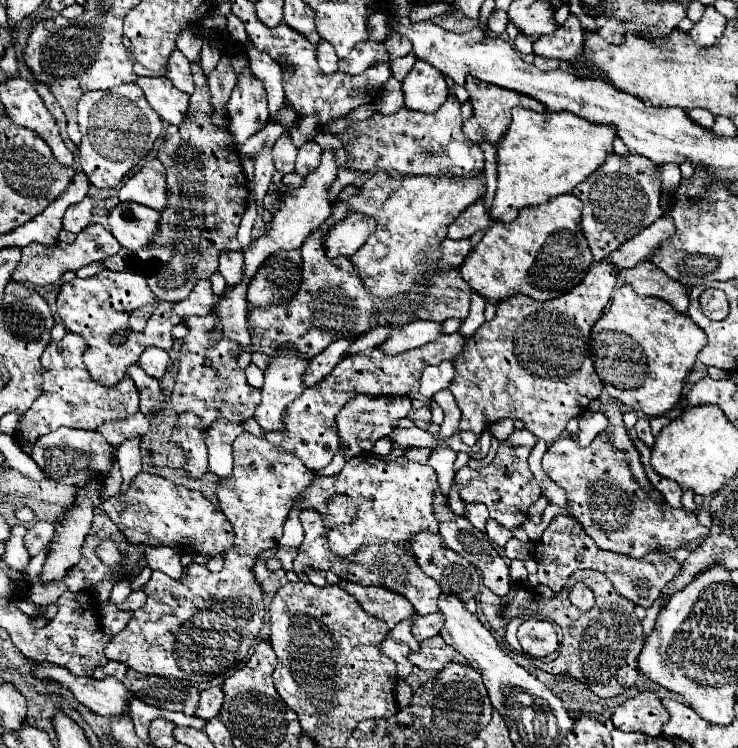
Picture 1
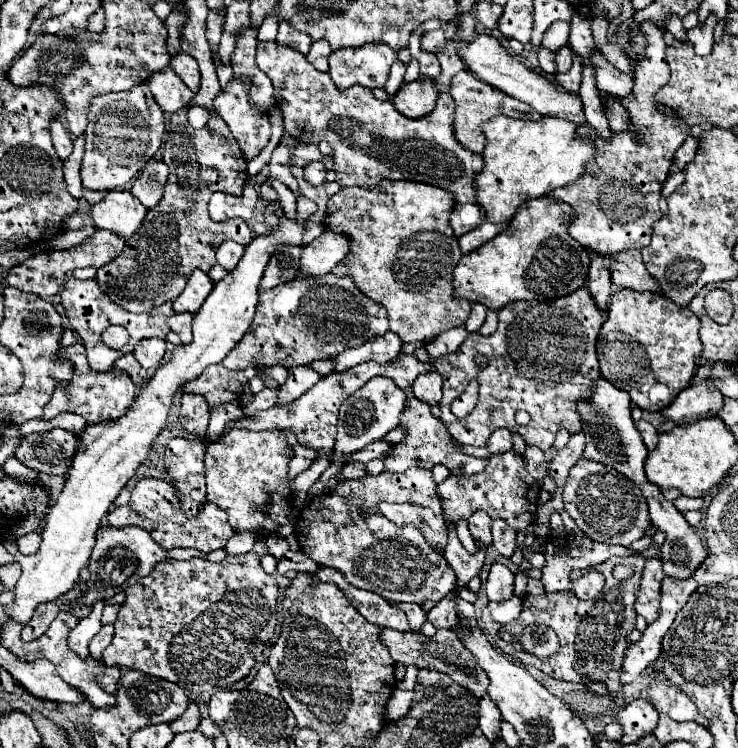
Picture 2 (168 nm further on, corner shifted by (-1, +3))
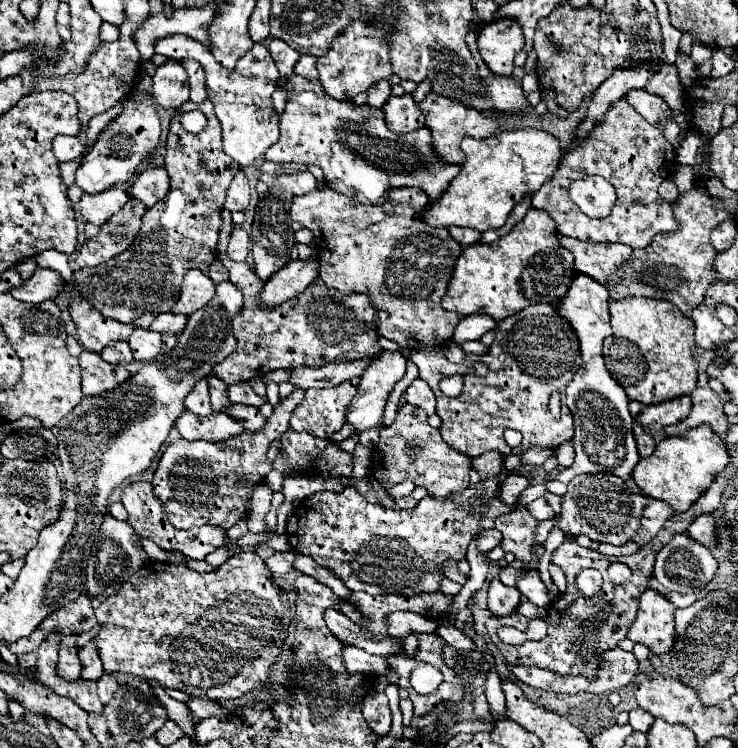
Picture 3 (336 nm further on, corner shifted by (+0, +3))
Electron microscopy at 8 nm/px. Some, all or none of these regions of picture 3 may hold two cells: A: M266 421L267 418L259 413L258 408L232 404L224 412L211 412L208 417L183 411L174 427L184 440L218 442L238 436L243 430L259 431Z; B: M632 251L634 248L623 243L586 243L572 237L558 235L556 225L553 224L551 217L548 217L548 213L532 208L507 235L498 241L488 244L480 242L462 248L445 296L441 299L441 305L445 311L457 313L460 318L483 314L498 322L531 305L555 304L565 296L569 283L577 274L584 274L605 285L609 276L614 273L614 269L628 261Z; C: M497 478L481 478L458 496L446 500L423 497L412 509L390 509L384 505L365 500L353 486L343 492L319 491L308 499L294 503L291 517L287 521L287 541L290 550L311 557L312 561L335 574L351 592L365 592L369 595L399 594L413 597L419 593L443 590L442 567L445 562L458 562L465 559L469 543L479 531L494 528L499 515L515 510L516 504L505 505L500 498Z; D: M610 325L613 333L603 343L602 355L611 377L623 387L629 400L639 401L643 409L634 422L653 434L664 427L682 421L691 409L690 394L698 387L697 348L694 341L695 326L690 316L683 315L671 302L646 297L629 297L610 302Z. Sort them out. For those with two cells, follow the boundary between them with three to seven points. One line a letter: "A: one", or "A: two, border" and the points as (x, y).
A: two, border (223, 412), (238, 420), (244, 429)
B: two, border (558, 235), (558, 241), (571, 253), (573, 257), (572, 267), (578, 273)
C: one
D: two, border (689, 396), (682, 394), (675, 398), (643, 406)

